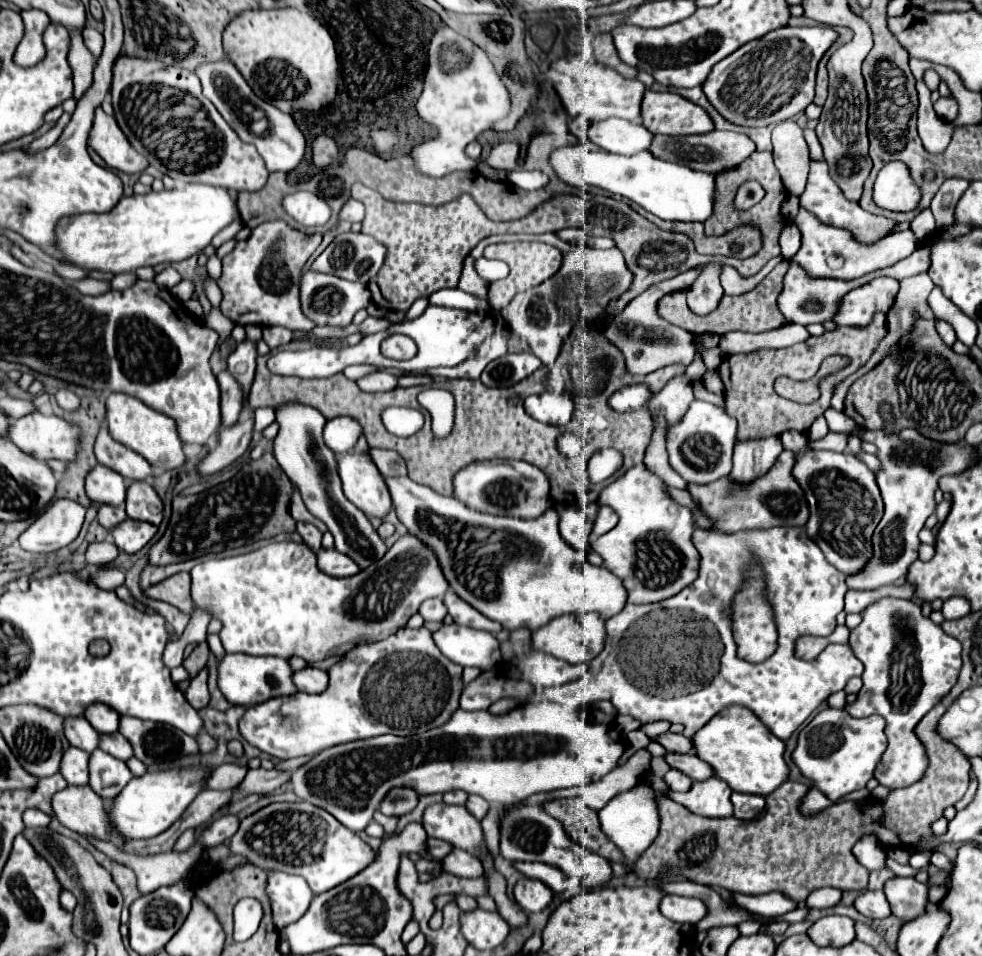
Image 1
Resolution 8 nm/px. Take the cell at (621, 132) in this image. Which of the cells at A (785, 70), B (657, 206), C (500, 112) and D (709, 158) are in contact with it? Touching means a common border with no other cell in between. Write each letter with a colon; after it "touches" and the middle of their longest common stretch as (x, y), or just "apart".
A: apart
B: touches (625, 154)
C: apart
D: touches (652, 142)

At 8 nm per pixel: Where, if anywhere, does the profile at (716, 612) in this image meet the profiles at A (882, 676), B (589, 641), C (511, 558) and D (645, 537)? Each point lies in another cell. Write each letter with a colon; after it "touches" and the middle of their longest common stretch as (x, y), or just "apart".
A: touches (857, 658)
B: touches (606, 634)
C: touches (617, 613)
D: touches (686, 585)

